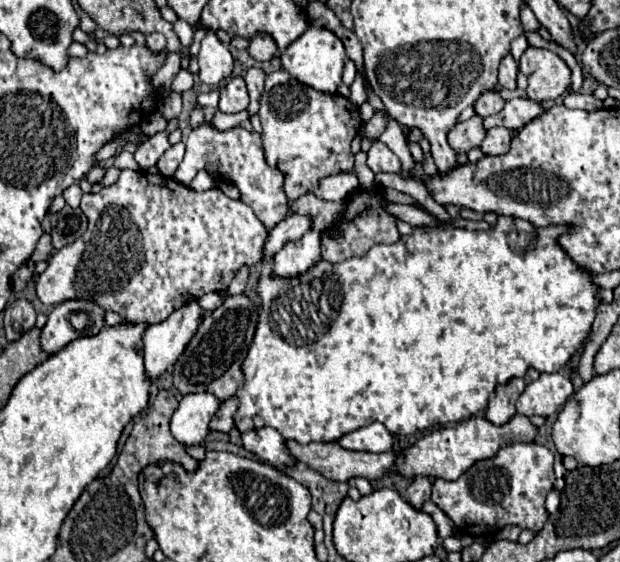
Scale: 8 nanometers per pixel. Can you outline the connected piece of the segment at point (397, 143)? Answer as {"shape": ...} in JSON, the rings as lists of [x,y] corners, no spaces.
{"shape":[[[388,116],[388,126],[386,126],[386,130],[380,134],[378,140],[384,142],[384,144],[400,158],[400,162],[404,164],[404,172],[410,172],[410,168],[414,166],[414,158],[412,158],[412,154],[408,152],[406,136],[404,136],[404,132],[402,132],[402,126],[400,126],[392,116]]]}

